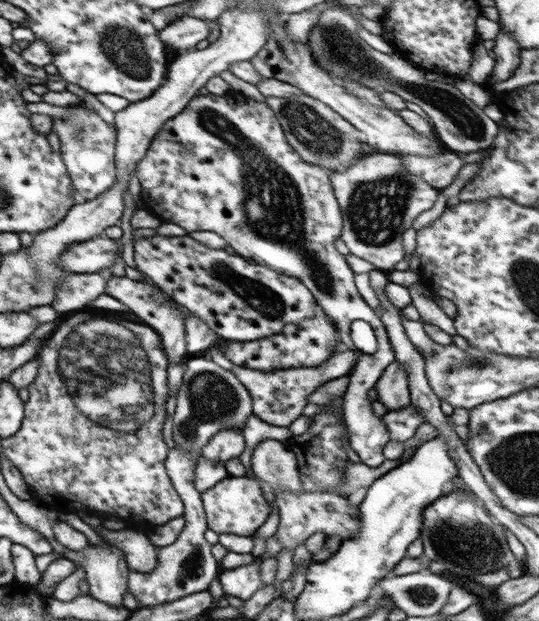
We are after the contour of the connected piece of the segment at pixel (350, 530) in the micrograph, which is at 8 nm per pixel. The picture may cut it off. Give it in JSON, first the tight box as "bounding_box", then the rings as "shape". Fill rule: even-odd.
{"bounding_box":[275,489,359,550],"shape":[[[279,489],[276,504],[279,507],[280,519],[275,537],[279,538],[281,549],[294,550],[316,532],[324,532],[327,536],[338,535],[341,541],[356,537],[359,528],[359,506],[350,505],[347,498],[333,491],[293,493]]]}

